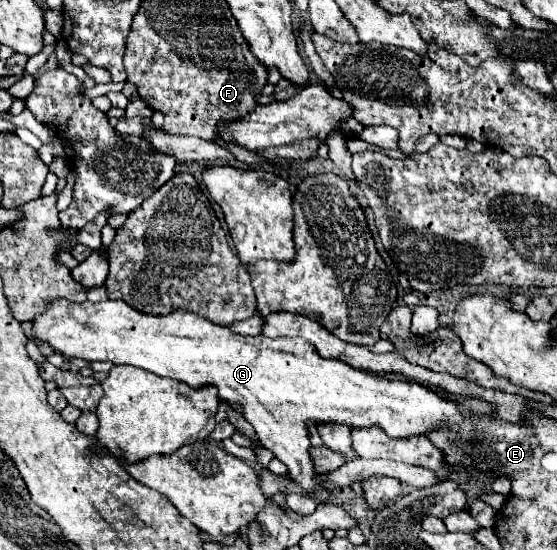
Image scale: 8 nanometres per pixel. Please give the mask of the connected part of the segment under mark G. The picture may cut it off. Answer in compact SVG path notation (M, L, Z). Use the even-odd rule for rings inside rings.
M55 300L47 312L39 314L33 322L33 330L39 340L51 344L55 352L61 352L65 358L75 356L87 362L107 360L113 364L129 364L135 368L143 368L163 378L175 378L187 382L191 388L201 388L205 384L215 386L219 390L219 398L225 400L231 408L241 412L247 422L253 424L259 442L271 450L287 468L289 476L295 484L317 498L319 502L327 502L333 498L333 492L325 488L319 480L319 472L299 470L299 456L309 454L309 432L305 422L339 422L355 428L365 426L381 426L389 436L425 436L427 430L435 426L435 422L461 422L465 418L463 408L455 402L443 400L435 392L415 384L415 382L395 382L381 376L371 376L363 370L357 370L341 360L321 358L313 344L299 338L267 338L259 336L243 336L231 332L227 326L217 326L193 312L171 312L167 316L149 316L137 312L123 300L105 300L105 302L89 302L69 304L67 300Z

